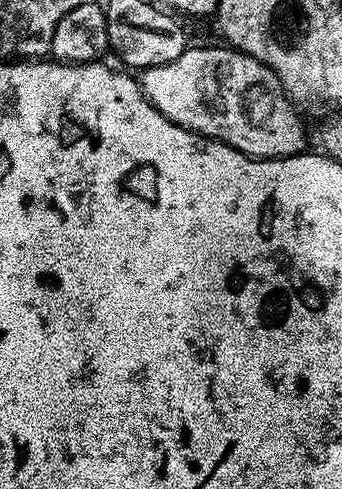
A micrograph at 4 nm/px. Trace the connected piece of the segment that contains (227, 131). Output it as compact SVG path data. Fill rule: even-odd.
M224 44L219 45L196 46L193 50L192 47L185 48L178 60L139 71L138 81L150 104L174 124L192 130L203 138L224 142L250 158L288 158L301 153L305 149L304 122L275 72L248 54L242 54Z

